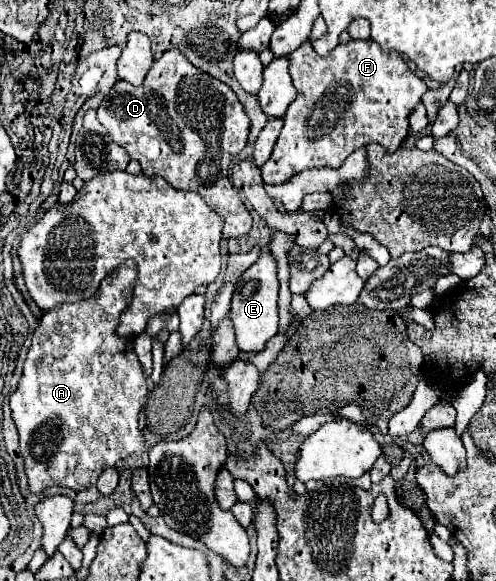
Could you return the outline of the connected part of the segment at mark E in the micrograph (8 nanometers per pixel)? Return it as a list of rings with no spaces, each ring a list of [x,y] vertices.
[[[267,251],[261,253],[255,265],[251,265],[241,279],[235,285],[233,301],[231,301],[231,311],[229,317],[235,325],[237,333],[237,345],[239,351],[251,353],[251,351],[261,351],[265,343],[277,333],[279,325],[279,315],[277,315],[277,297],[279,297],[279,279],[277,279],[277,261],[275,257]]]

